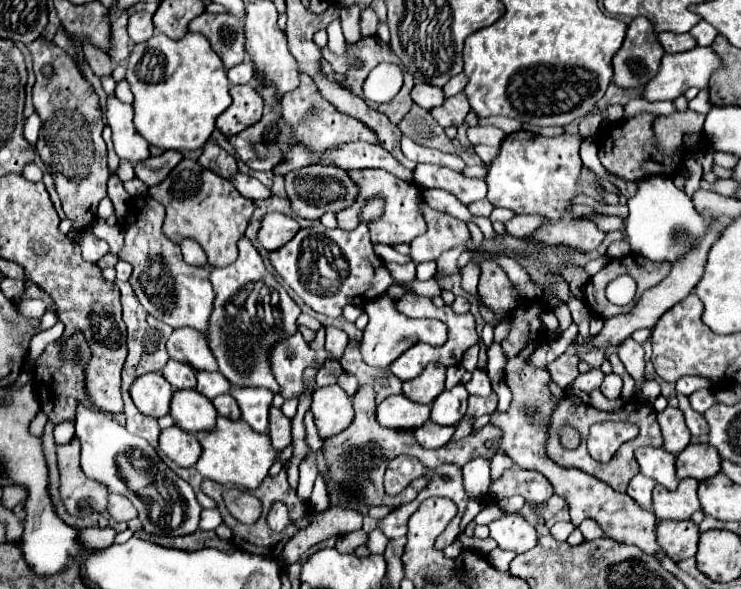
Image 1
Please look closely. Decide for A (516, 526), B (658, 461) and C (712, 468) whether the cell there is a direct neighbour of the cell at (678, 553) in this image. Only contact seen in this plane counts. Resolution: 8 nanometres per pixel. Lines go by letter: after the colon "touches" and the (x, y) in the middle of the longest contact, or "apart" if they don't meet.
A: apart
B: apart
C: apart

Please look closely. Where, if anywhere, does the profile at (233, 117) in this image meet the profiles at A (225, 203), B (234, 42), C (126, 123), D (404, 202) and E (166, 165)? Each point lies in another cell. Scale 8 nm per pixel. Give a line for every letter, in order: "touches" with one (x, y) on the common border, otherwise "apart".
A: apart
B: apart
C: apart
D: apart
E: apart

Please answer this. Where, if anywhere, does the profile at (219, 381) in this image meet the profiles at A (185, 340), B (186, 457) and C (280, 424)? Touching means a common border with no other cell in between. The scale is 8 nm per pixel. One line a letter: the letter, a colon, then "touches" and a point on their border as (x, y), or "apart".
A: touches (207, 371)
B: apart
C: apart

